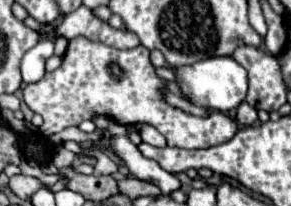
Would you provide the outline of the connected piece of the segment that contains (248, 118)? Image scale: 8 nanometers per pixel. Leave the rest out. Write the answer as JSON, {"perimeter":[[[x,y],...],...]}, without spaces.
{"perimeter":[[[243,102],[237,108],[237,122],[243,124],[243,126],[253,126],[257,122],[257,110],[251,108],[247,102]]]}

